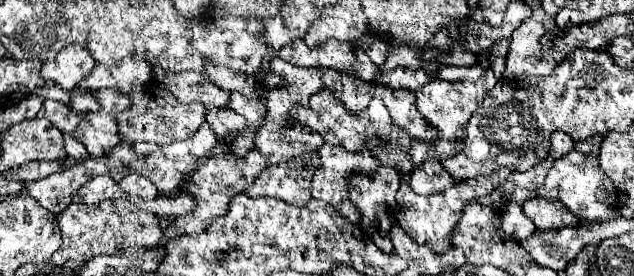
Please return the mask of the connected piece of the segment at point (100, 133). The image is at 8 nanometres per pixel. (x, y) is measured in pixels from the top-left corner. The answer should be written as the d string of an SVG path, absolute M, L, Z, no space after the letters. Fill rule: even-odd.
M109 87L95 91L95 99L99 99L99 105L101 105L99 111L95 111L95 113L79 115L79 113L71 111L61 101L45 101L43 109L41 109L41 115L45 119L49 119L55 127L59 127L63 133L71 133L75 139L79 139L87 147L87 153L91 157L101 157L101 155L109 153L113 147L117 147L121 143L119 133L117 133L117 115L121 111L129 109L131 101L129 101L129 95L123 95L121 91L115 91L115 89L109 89Z

